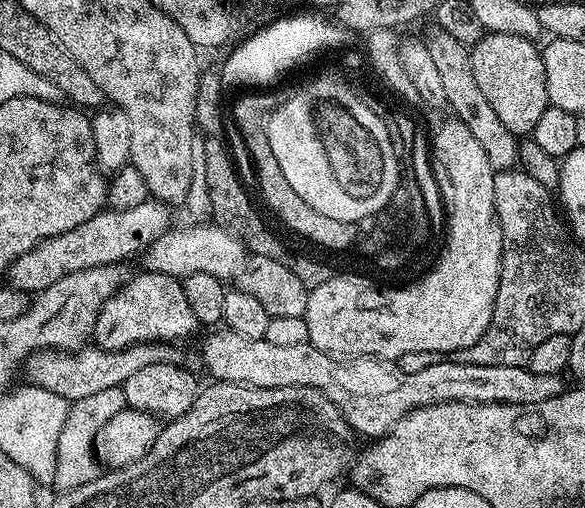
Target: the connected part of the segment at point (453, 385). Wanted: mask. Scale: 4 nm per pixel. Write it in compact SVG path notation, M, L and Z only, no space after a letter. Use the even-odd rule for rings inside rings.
M227 328L217 329L204 343L200 346L200 358L204 361L204 366L208 369L209 379L217 382L233 382L239 386L257 386L258 388L282 388L283 386L309 386L318 392L322 392L325 396L335 404L342 412L342 416L346 416L346 420L352 425L357 435L368 437L368 440L379 440L385 434L389 434L398 423L400 423L408 414L414 410L421 410L423 406L437 406L440 402L477 402L478 404L542 404L542 400L550 400L554 396L563 394L566 389L565 380L559 374L551 374L550 376L542 376L530 372L527 365L511 366L510 364L462 364L455 360L438 360L434 364L430 364L430 368L422 368L422 372L402 372L402 368L398 368L395 361L387 358L374 358L371 356L337 356L335 354L327 354L318 348L314 348L311 342L306 341L302 344L289 344L287 348L282 348L279 344L270 344L264 338L258 340L249 340L246 336L238 336L232 330Z

